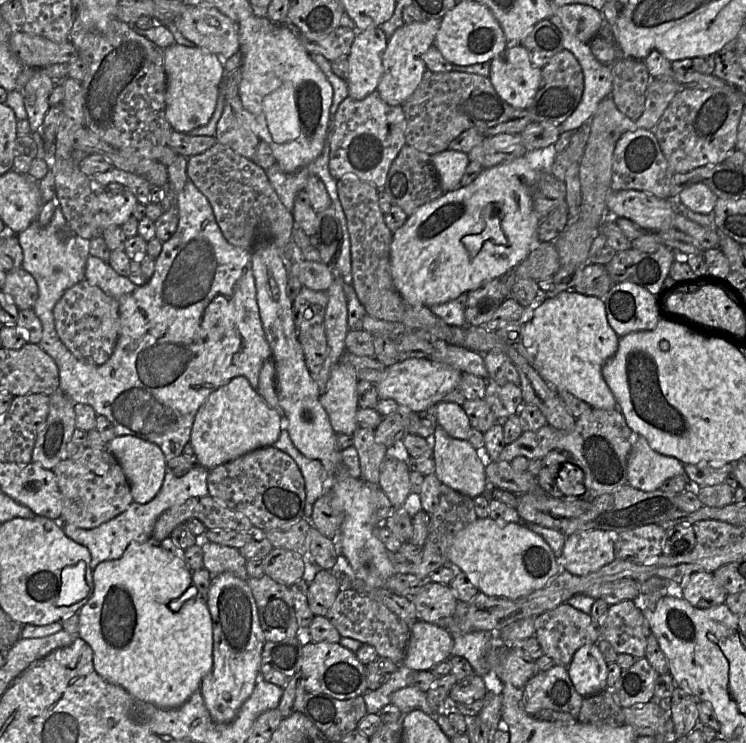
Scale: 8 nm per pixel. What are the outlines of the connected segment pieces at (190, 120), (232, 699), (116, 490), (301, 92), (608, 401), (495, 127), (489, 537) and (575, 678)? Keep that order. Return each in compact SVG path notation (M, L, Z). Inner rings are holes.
M173 43L164 50L164 69L167 79L166 118L174 131L187 133L210 121L225 72L224 61L216 54L196 45L188 47Z
M231 573L214 576L206 602L213 623L213 667L202 679L200 692L212 719L217 723L229 723L261 679L262 651L266 639L255 599L246 581Z
M86 448L75 457L63 459L53 469L61 492L61 523L71 524L82 529L92 529L123 513L133 503L129 482L118 460L109 451L96 451Z
M254 14L238 23L238 33L240 44L239 52L242 54L242 64L240 66L241 81L239 83L238 90L242 105L250 114L250 126L260 140L265 141L271 147L276 158L276 164L280 167L280 169L285 173L294 173L309 165L312 161L319 157L324 150L331 128L330 108L333 100L333 88L318 65L310 58L309 53L301 41L290 30L281 26L281 24L272 22L267 16L256 16Z
M564 291L545 299L535 308L532 319L522 325L520 342L531 356L531 365L550 386L569 392L592 408L614 410L617 403L603 378L602 368L616 353L619 339L608 323L601 298Z
M426 70L416 90L401 106L406 123L406 144L429 155L449 149L449 144L469 128L476 128L488 137L501 133L520 134L532 123L529 111L505 102L488 77L460 71Z
M477 518L454 537L448 551L449 565L464 572L480 593L489 597L518 599L545 587L562 569L548 543L523 522L498 522Z
M596 644L578 649L567 666L567 672L576 691L583 697L607 689L608 663Z

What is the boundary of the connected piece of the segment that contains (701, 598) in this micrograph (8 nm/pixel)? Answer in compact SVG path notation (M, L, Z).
M695 572L681 589L681 596L691 605L707 609L725 603L728 592L711 572Z

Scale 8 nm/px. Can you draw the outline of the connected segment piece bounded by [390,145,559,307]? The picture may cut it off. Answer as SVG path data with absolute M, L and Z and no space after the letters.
M554 145L528 150L523 156L483 169L480 175L469 185L443 193L436 200L420 206L412 215L408 216L405 223L393 233L390 245L391 277L394 288L401 297L411 305L431 307L433 305L442 304L459 297L463 293L475 290L492 279L503 277L525 260L529 253L540 242L537 239L537 228L540 220L533 209L533 191L542 174L551 172L551 167L558 154Z

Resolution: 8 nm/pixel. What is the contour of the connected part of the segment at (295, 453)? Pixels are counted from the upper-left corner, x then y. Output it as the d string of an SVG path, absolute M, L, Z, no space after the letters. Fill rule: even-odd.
M282 430L273 447L288 454L299 467L305 481L304 519L310 521L314 503L330 491L334 477L325 470L319 460L305 457L294 446L286 430Z

